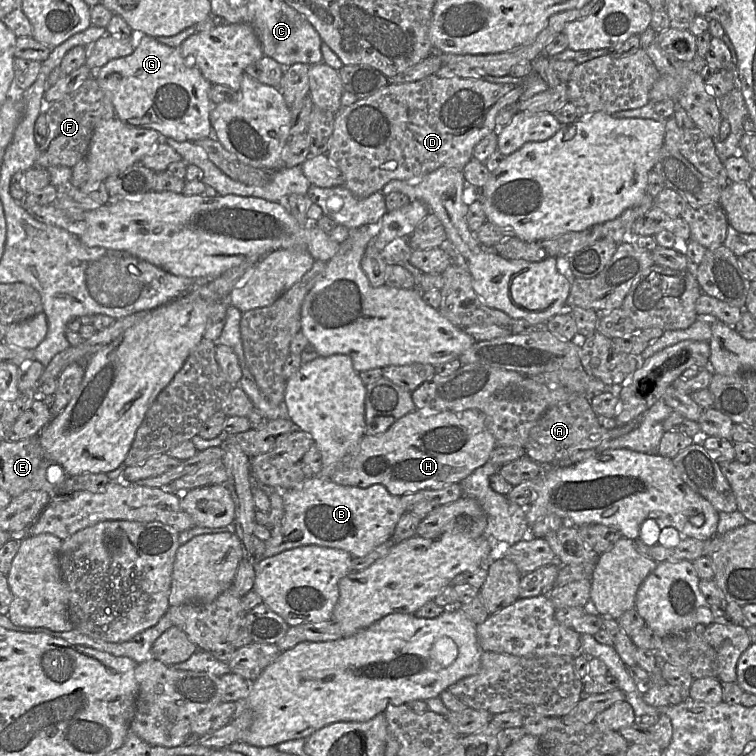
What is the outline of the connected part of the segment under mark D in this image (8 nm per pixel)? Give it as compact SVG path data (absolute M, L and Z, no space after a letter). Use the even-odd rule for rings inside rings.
M435 74L427 76L426 78L416 82L389 84L367 98L359 99L349 106L341 107L341 109L335 114L330 146L326 155L341 171L343 176L342 186L350 190L359 198L365 198L375 192L381 192L385 184L391 180L416 181L440 167L462 170L472 159L473 150L477 143L490 133L498 130L495 122L498 113L505 107L517 103L520 100L523 91L524 82L521 82L520 84L498 84L489 82L483 78L440 78Z

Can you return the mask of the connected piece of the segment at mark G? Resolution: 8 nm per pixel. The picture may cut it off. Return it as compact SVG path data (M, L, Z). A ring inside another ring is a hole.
M144 35L132 54L110 60L95 72L93 77L110 98L116 117L124 124L136 128L154 129L178 142L195 142L209 137L212 130L210 122L212 102L209 98L212 84L204 78L197 67L192 65L191 61L182 56L180 49L166 46L156 38Z

